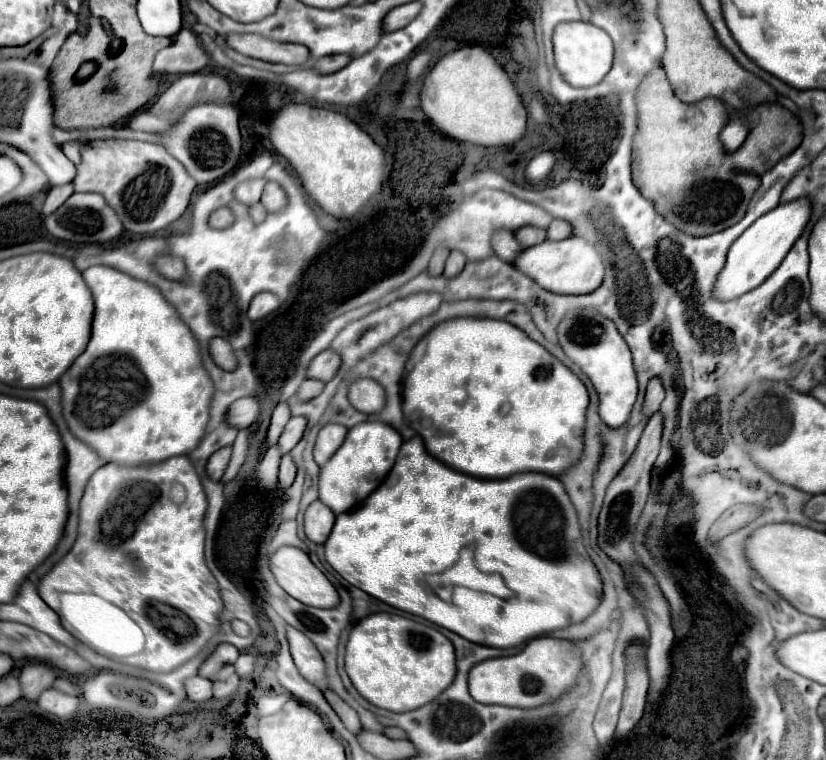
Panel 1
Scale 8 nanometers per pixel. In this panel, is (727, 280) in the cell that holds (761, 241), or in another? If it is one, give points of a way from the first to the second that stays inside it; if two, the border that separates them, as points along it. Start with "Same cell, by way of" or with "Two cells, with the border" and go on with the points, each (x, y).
Same cell, by way of (748, 264)

